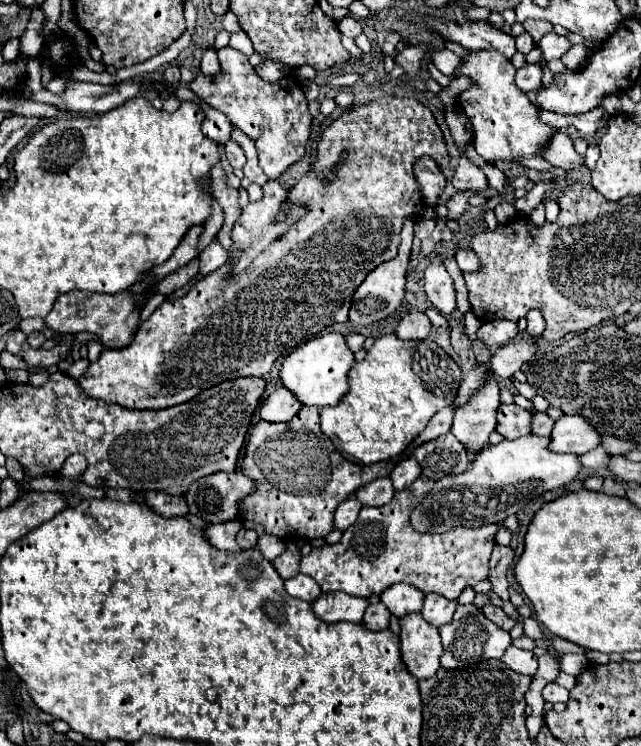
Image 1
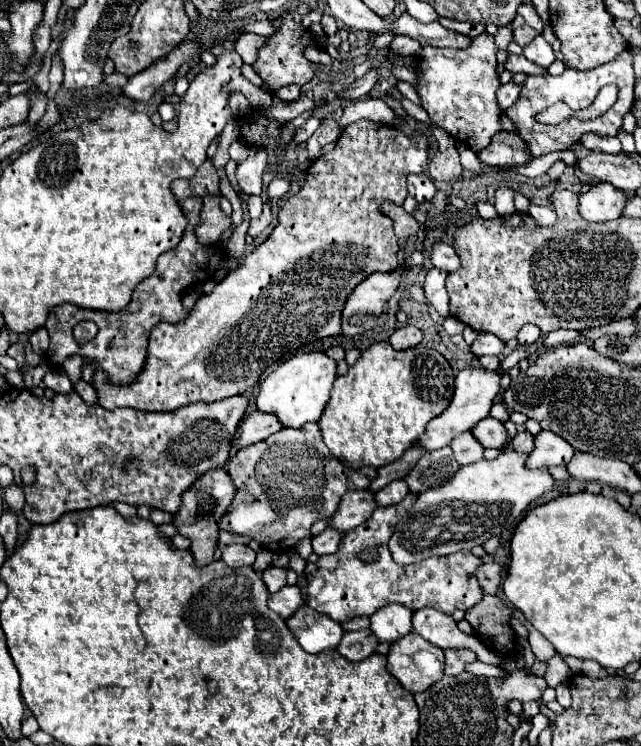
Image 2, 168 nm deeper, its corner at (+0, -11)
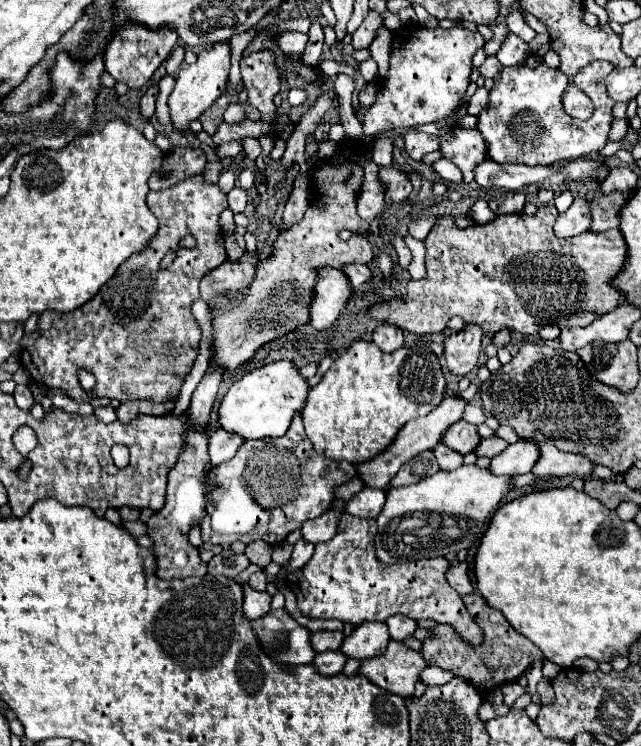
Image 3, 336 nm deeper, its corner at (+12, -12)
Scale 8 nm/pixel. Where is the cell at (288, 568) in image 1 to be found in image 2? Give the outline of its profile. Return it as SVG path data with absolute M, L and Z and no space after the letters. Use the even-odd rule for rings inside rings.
M270 567L262 573L262 579L268 587L270 593L276 593L280 591L284 585L286 585L286 569L278 569L278 567Z

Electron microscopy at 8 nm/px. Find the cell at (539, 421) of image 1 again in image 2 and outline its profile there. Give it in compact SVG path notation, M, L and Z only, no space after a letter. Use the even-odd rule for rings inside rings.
M522 431L522 433L516 433L516 437L510 441L510 447L518 453L528 453L532 451L532 435L528 431Z

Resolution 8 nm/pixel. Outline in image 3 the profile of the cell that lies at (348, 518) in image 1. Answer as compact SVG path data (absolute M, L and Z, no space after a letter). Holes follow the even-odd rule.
M298 540L298 542L294 544L294 552L292 552L290 564L284 566L282 572L292 572L292 570L304 566L304 564L312 558L312 552L314 552L314 546L312 546L310 542L306 542L306 540Z

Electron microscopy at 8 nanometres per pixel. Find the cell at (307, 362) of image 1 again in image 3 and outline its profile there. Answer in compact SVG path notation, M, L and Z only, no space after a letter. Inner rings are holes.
M280 360L280 362L264 364L230 386L218 410L220 426L228 432L236 432L244 436L246 440L284 436L292 422L292 416L296 412L302 412L304 402L308 398L308 390L310 390L308 378L300 374L294 362Z

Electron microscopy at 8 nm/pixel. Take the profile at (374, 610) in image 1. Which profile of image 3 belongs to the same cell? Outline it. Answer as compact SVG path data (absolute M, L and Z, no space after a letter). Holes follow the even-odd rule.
M326 650L326 652L316 654L316 658L314 658L314 666L318 668L320 674L332 676L332 674L342 672L346 660L348 660L348 658L344 658L340 650Z

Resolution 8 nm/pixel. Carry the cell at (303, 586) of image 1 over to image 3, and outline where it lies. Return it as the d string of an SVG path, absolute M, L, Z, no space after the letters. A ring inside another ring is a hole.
M244 584L244 616L248 620L256 620L270 612L272 596L268 592L256 592Z

